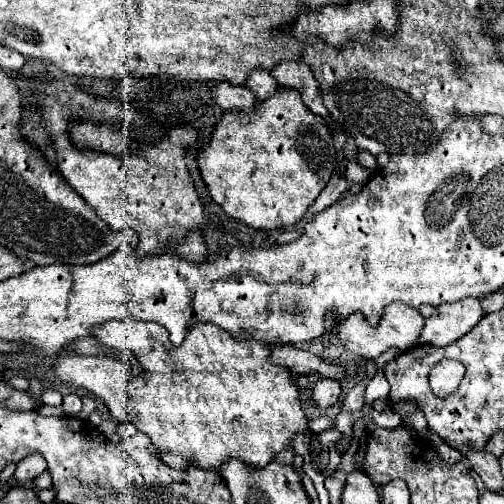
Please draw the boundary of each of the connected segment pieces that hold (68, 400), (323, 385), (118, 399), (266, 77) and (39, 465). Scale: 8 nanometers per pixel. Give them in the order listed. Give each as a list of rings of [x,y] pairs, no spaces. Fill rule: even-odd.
[[[67,394],[63,396],[63,408],[67,416],[75,416],[81,412],[81,398],[77,394]]]
[[[323,378],[323,380],[317,380],[313,390],[311,390],[311,400],[317,408],[321,410],[327,410],[329,406],[335,406],[337,400],[339,400],[339,394],[341,394],[341,384],[337,380],[329,380],[329,378]]]
[[[111,320],[109,324],[93,328],[91,334],[115,354],[86,356],[61,352],[55,362],[55,374],[67,384],[93,392],[103,400],[113,418],[131,422],[139,432],[147,434],[171,468],[181,470],[187,462],[197,462],[205,470],[219,472],[219,464],[227,458],[241,458],[251,466],[265,466],[273,458],[283,460],[285,464],[293,462],[295,454],[291,452],[291,442],[297,432],[307,432],[307,418],[301,410],[299,388],[293,382],[289,368],[269,360],[273,352],[271,344],[253,338],[235,338],[215,324],[189,326],[181,346],[173,346],[167,329],[155,322]],[[117,354],[133,354],[139,360],[143,374],[135,376],[129,370],[127,360]]]
[[[255,70],[255,72],[251,72],[251,76],[247,76],[247,80],[245,80],[245,86],[259,100],[271,98],[275,94],[275,90],[277,90],[277,82],[275,82],[275,78],[267,70]]]
[[[31,454],[31,456],[25,456],[25,458],[17,464],[15,478],[17,478],[19,482],[27,482],[27,480],[37,478],[43,470],[47,470],[47,462],[43,460],[43,456]]]

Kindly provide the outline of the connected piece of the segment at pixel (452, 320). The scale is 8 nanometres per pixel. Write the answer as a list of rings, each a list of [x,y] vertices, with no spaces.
[[[467,298],[451,304],[435,306],[435,312],[425,320],[419,342],[433,346],[447,346],[465,336],[481,318],[483,308],[477,298]]]

